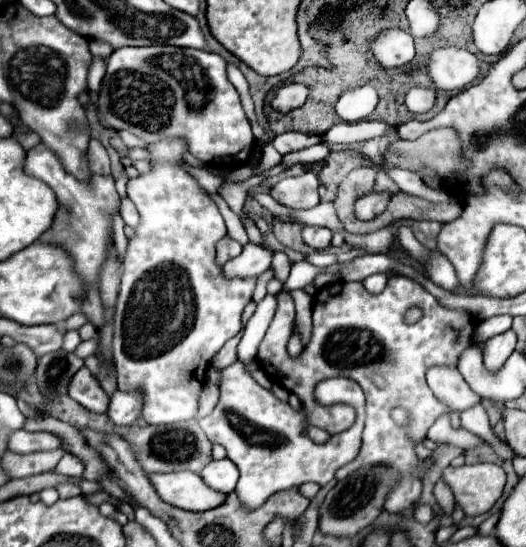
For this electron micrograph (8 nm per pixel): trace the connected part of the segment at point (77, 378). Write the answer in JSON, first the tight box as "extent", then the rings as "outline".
{"extent":[68,366,108,412],"outline":[[[86,366],[80,368],[74,374],[74,378],[70,380],[68,396],[92,412],[106,412],[108,410],[108,396],[102,390],[102,386],[92,378],[92,374]]]}

